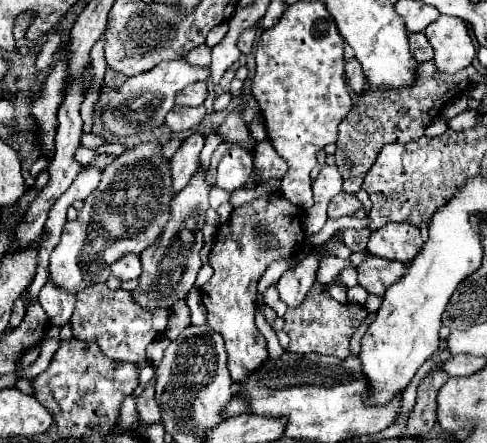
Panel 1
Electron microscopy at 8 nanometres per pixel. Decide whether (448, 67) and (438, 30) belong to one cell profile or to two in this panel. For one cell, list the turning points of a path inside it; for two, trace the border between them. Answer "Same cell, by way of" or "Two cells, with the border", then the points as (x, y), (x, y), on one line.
Same cell, by way of (451, 65), (451, 47)

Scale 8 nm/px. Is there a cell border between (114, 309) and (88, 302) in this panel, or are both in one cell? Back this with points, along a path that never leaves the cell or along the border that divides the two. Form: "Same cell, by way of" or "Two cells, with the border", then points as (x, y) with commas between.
Same cell, by way of (101, 311)

